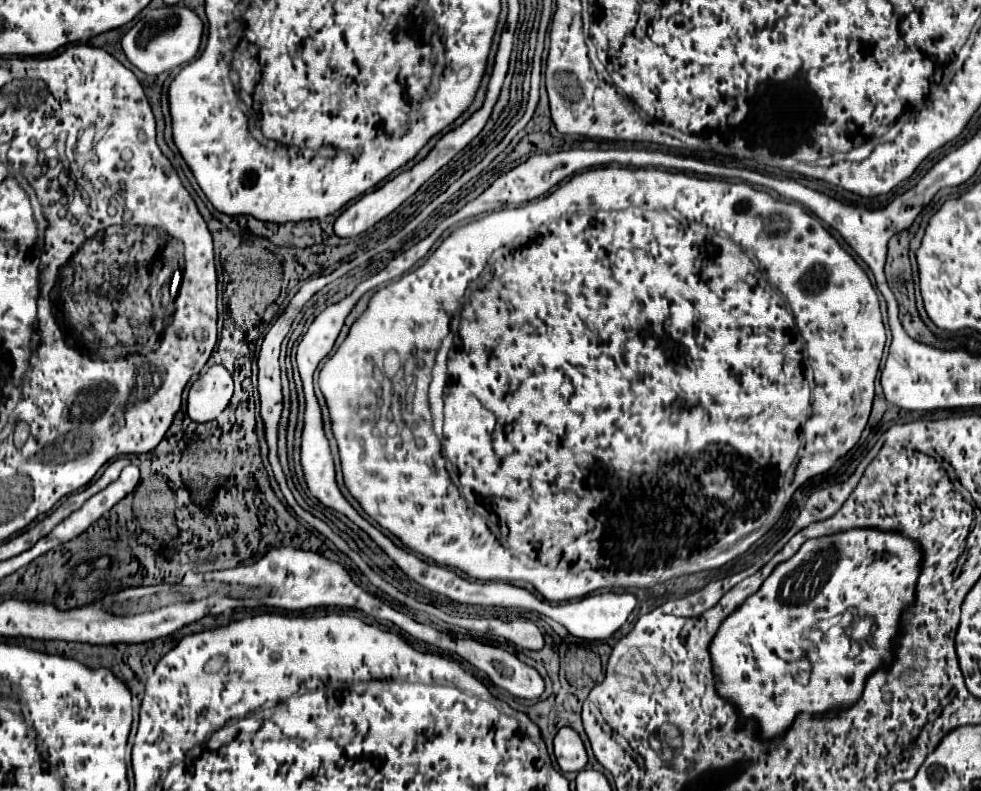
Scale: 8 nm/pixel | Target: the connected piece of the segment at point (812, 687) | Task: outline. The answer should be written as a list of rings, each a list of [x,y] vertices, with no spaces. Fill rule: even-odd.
[[[859,526],[859,528],[849,528],[841,530],[835,534],[825,534],[821,538],[809,538],[795,554],[793,558],[781,562],[775,566],[773,574],[763,582],[763,586],[757,590],[757,594],[751,594],[733,614],[729,614],[717,634],[713,636],[709,644],[709,654],[711,654],[711,664],[713,664],[713,676],[715,676],[715,690],[717,694],[733,704],[737,716],[739,716],[739,726],[745,726],[749,720],[755,720],[757,724],[757,734],[761,740],[773,740],[773,738],[783,738],[787,730],[793,726],[793,718],[799,714],[807,712],[811,716],[817,714],[827,714],[827,712],[843,712],[851,708],[865,690],[865,682],[871,674],[875,674],[879,668],[889,670],[893,664],[893,656],[897,656],[897,638],[901,634],[901,618],[909,606],[915,604],[915,590],[917,590],[917,580],[923,570],[923,546],[919,540],[913,540],[909,536],[903,536],[899,530],[879,530],[875,526]],[[859,644],[861,650],[859,654],[851,654],[851,646]]]

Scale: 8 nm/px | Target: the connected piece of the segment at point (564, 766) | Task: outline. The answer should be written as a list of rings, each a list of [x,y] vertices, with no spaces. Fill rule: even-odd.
[[[561,728],[553,740],[553,748],[557,764],[563,772],[579,772],[585,768],[587,752],[581,736],[573,728]]]

